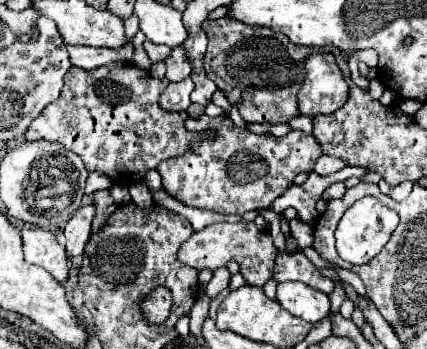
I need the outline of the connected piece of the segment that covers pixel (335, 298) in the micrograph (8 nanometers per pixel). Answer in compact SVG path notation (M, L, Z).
M339 282L335 286L335 290L329 294L329 298L331 298L331 314L339 314L339 306L345 300L345 292L343 292L343 286Z

